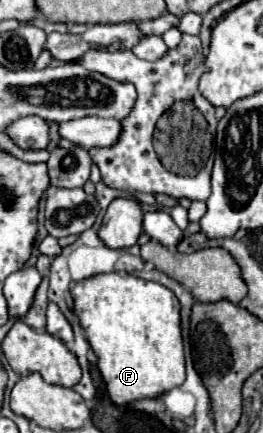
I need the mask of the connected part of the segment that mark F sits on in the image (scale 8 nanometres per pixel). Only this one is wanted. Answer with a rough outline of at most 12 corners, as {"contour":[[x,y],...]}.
{"contour":[[128,273],[74,283],[116,405],[184,383],[180,303]]}

